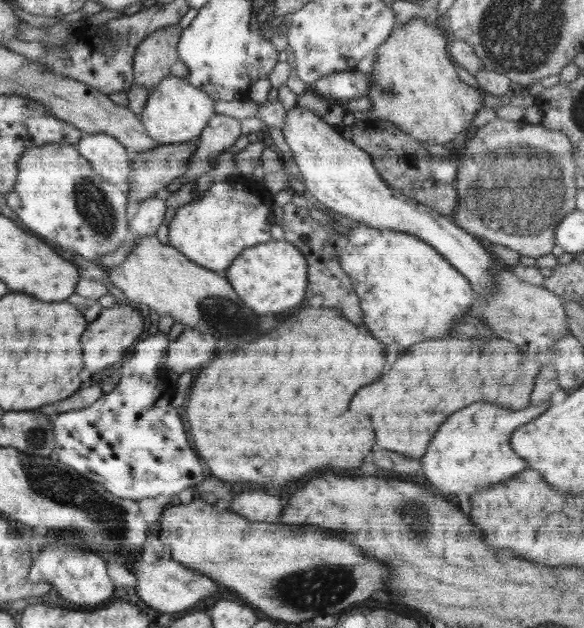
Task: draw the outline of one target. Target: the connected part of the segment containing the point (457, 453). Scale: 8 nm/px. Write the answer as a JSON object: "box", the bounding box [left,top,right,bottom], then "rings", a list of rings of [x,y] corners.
{"box":[422,388,568,499],"rings":[[[560,388],[548,401],[528,404],[524,409],[511,410],[492,403],[472,403],[470,407],[450,415],[446,423],[438,429],[432,443],[422,457],[422,469],[430,483],[440,487],[444,496],[454,499],[461,493],[472,495],[474,491],[496,485],[513,478],[526,469],[526,461],[516,455],[510,445],[510,438],[518,427],[530,423],[551,405],[562,403],[568,391]]]}

